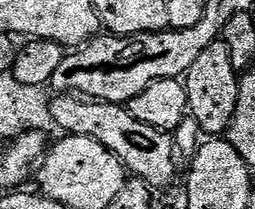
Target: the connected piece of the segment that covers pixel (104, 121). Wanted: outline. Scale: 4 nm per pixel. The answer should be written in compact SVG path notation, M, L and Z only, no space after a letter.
M60 93L51 100L50 117L64 135L81 135L98 141L110 149L135 178L144 180L149 187L168 187L176 179L176 140L167 131L154 129L138 121L119 103L103 103L101 99L86 99L75 93Z

